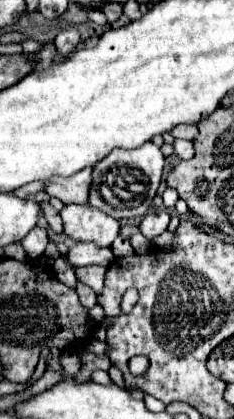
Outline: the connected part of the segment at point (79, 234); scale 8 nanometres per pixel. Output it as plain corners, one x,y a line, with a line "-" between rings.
89,203
65,205
61,209
61,217
65,225
63,233
75,241
95,241
101,247
111,247
121,227
117,219
101,213
101,209
93,209

